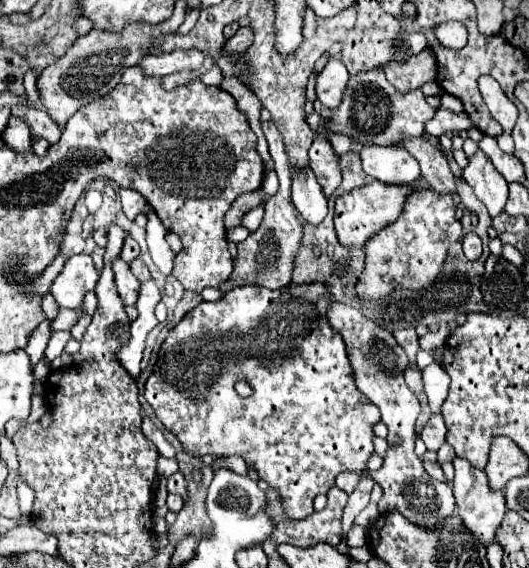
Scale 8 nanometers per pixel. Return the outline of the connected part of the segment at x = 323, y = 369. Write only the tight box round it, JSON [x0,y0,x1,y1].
[144,282,380,520]

